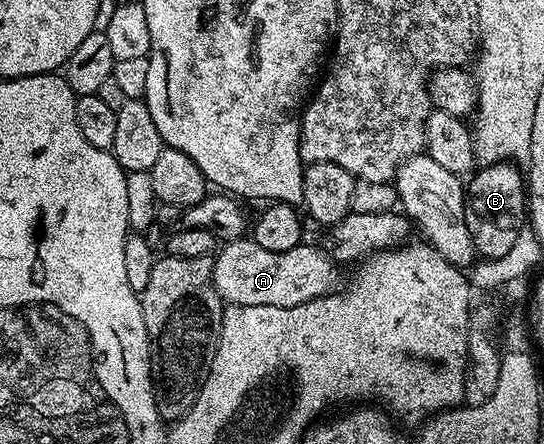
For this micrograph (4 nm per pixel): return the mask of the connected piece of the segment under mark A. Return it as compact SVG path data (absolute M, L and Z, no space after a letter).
M243 236L227 241L223 246L226 247L213 255L214 283L223 303L292 308L323 298L335 289L334 281L338 278L335 263L317 245L303 244L288 248L288 252L268 252L268 248L260 248L253 237Z

